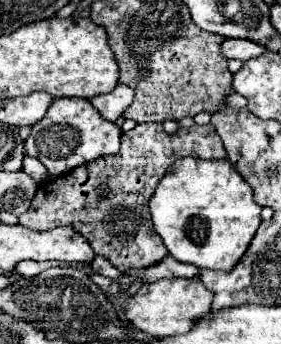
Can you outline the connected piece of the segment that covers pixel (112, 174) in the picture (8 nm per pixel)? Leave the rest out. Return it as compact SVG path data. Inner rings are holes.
M141 123L123 133L119 153L97 157L67 175L49 177L41 183L31 207L19 215L19 223L37 231L71 225L91 243L95 255L109 259L121 273L131 267L149 267L169 253L161 237L155 233L151 219L145 217L149 199L167 167L175 159L187 155L221 159L225 157L225 147L211 125L181 127L177 135L167 135L161 123ZM115 219L119 219L121 225L115 227Z

